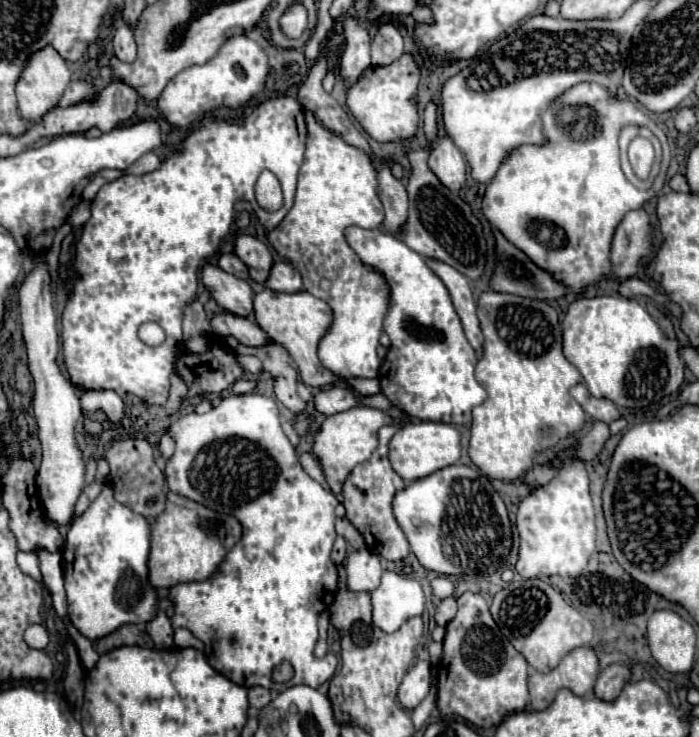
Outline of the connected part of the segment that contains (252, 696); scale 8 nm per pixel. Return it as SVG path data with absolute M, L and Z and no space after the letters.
M250 687L248 689L248 699L250 699L250 711L256 713L258 709L262 709L264 705L270 703L272 699L272 693L264 687Z

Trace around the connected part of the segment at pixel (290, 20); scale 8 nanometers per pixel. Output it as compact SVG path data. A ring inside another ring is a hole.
M294 5L290 9L290 13L282 15L282 31L288 37L300 37L302 31L308 25L308 17L306 17L306 9L302 5Z

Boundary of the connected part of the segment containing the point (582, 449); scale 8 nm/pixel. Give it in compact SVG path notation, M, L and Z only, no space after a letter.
M596 421L594 425L592 425L592 429L588 429L588 431L580 431L574 439L578 441L578 457L582 459L582 461L586 461L586 463L590 463L600 451L602 451L602 447L604 447L604 443L606 443L606 439L610 437L610 431L608 431L608 425L602 425L602 421Z

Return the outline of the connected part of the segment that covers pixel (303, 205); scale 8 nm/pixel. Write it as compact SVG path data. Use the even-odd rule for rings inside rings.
M306 113L306 125L308 125L306 155L304 155L304 163L298 173L296 199L288 215L280 221L280 225L268 233L268 241L282 259L288 259L294 265L294 269L302 273L304 289L312 293L314 297L324 299L334 311L332 327L326 333L326 337L320 341L318 355L320 355L322 365L326 365L326 369L330 369L332 373L338 373L340 377L374 379L378 377L378 369L382 365L376 349L380 345L384 317L388 315L388 309L390 309L390 287L376 269L364 265L360 257L350 249L350 245L344 239L344 229L352 225L362 227L362 229L376 229L382 225L384 207L378 197L376 165L366 151L346 143L340 135L322 127L312 117L312 113ZM324 279L330 283L328 289L322 289Z

